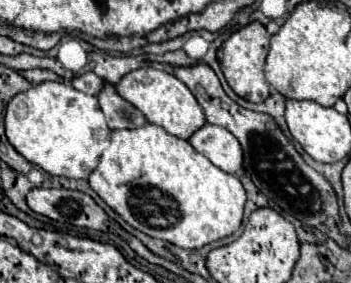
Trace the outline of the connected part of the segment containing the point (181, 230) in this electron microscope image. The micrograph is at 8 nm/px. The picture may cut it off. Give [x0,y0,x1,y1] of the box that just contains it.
[89,124,245,250]

